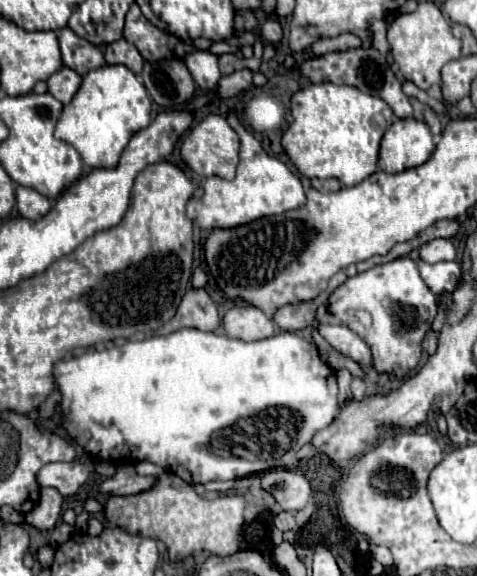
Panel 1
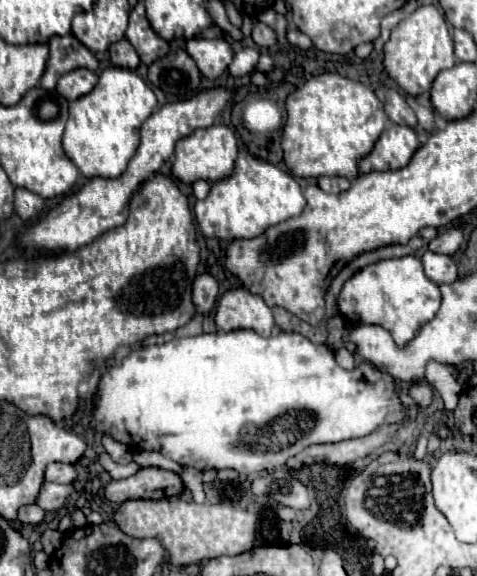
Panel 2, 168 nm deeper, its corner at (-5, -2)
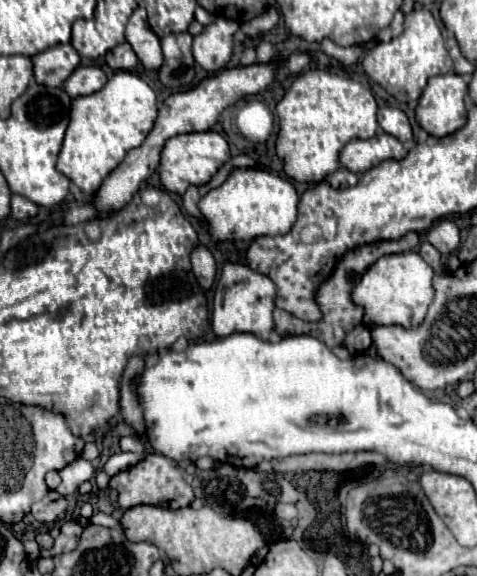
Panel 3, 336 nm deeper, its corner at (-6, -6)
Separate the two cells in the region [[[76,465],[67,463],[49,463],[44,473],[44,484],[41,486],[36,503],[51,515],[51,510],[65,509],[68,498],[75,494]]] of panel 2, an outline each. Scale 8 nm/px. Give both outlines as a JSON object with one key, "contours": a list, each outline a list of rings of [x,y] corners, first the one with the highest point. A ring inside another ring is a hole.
{"contours":[[[[49,463],[44,473],[44,481],[73,485],[77,477],[75,468],[76,465],[67,463]]],[[[44,481],[36,503],[51,515],[51,510],[65,509],[68,498],[75,494],[73,485]]]]}

